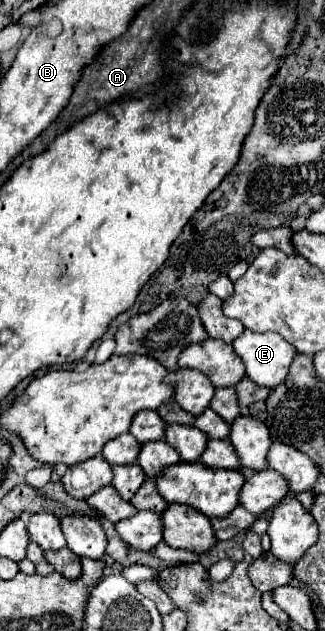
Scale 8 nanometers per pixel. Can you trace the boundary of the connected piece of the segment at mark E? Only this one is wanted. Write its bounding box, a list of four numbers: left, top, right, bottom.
[232,330,296,388]

